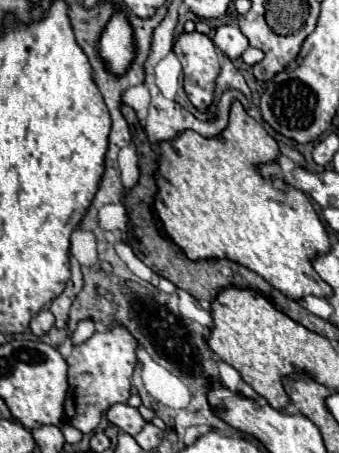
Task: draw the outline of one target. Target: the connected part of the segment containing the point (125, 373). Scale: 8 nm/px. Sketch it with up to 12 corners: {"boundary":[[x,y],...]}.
{"boundary":[[96,331],[66,359],[65,420],[92,433],[128,401],[140,343]]}

